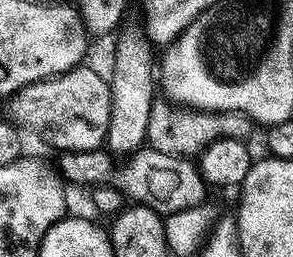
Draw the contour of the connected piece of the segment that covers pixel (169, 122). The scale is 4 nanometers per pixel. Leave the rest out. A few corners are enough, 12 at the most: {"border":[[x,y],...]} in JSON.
{"border":[[153,99],[147,147],[196,158],[215,140],[243,140],[239,112],[181,110]]}

